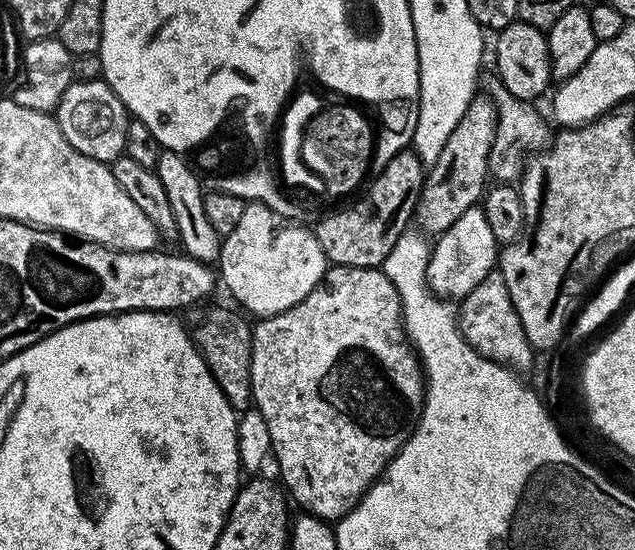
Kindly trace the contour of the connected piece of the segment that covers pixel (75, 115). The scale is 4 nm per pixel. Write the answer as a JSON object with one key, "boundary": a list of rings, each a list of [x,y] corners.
{"boundary":[[[73,80],[66,92],[62,92],[62,100],[58,100],[54,117],[62,136],[70,140],[70,148],[82,152],[82,156],[90,156],[90,160],[111,164],[119,154],[124,153],[130,115],[107,82]]]}

